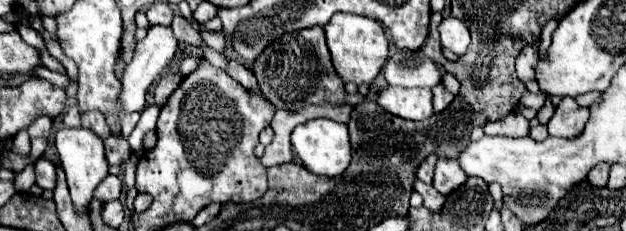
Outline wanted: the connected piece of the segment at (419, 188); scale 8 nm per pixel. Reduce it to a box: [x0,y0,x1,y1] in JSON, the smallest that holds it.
[415,180,445,212]

